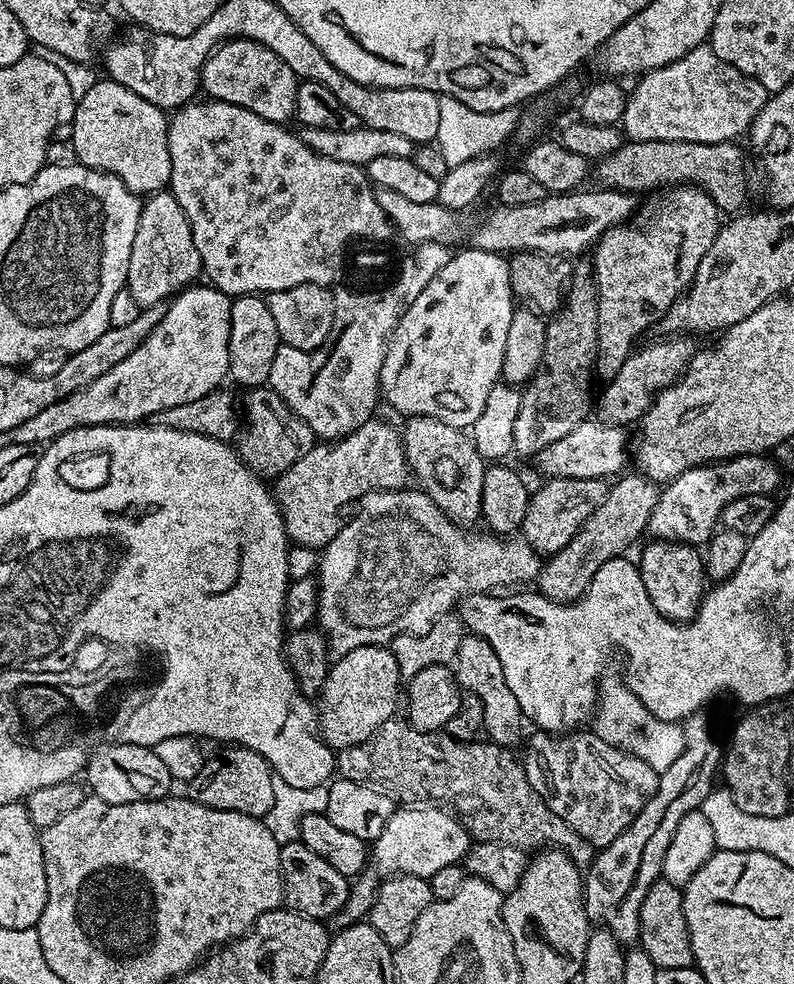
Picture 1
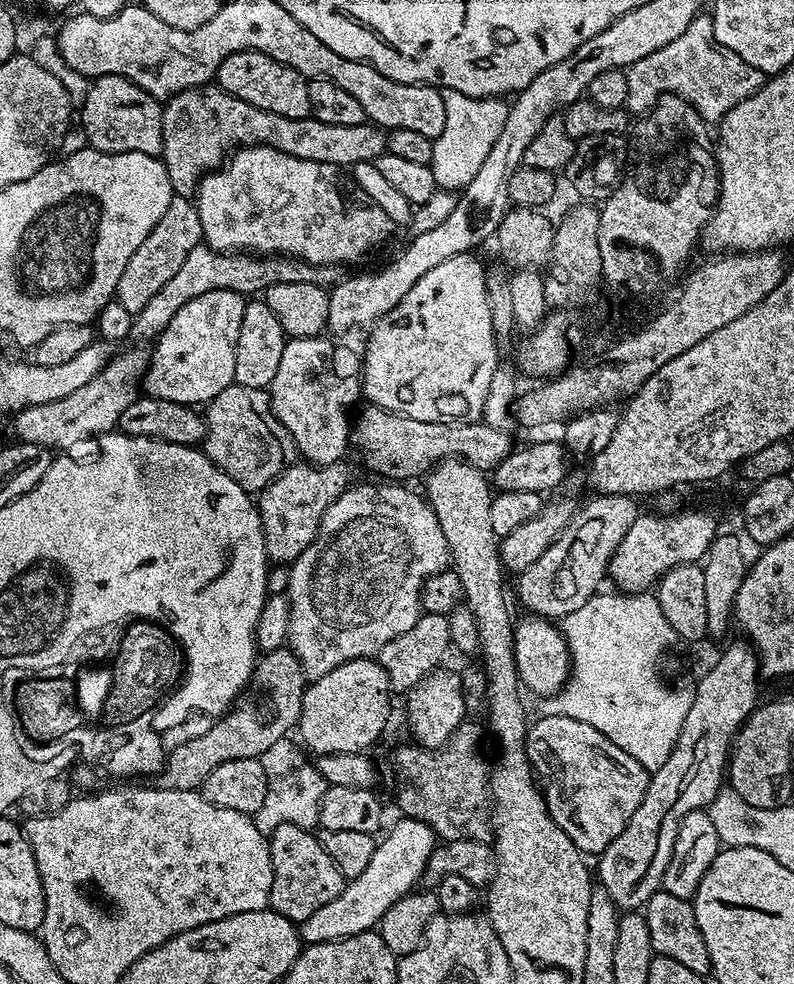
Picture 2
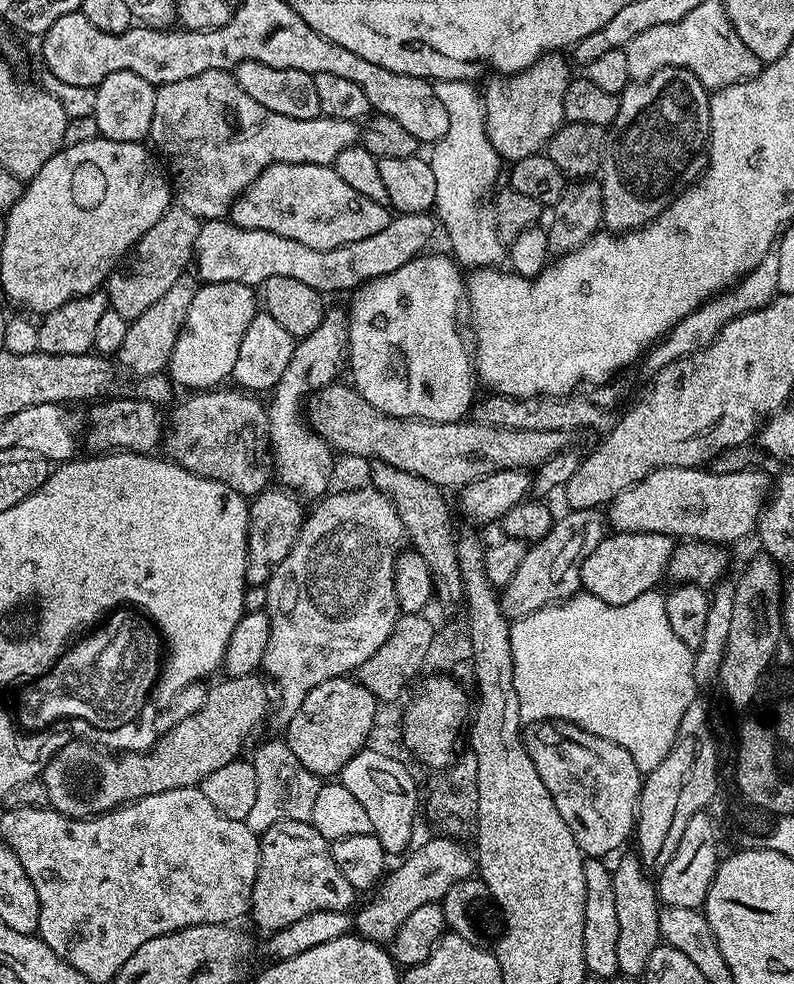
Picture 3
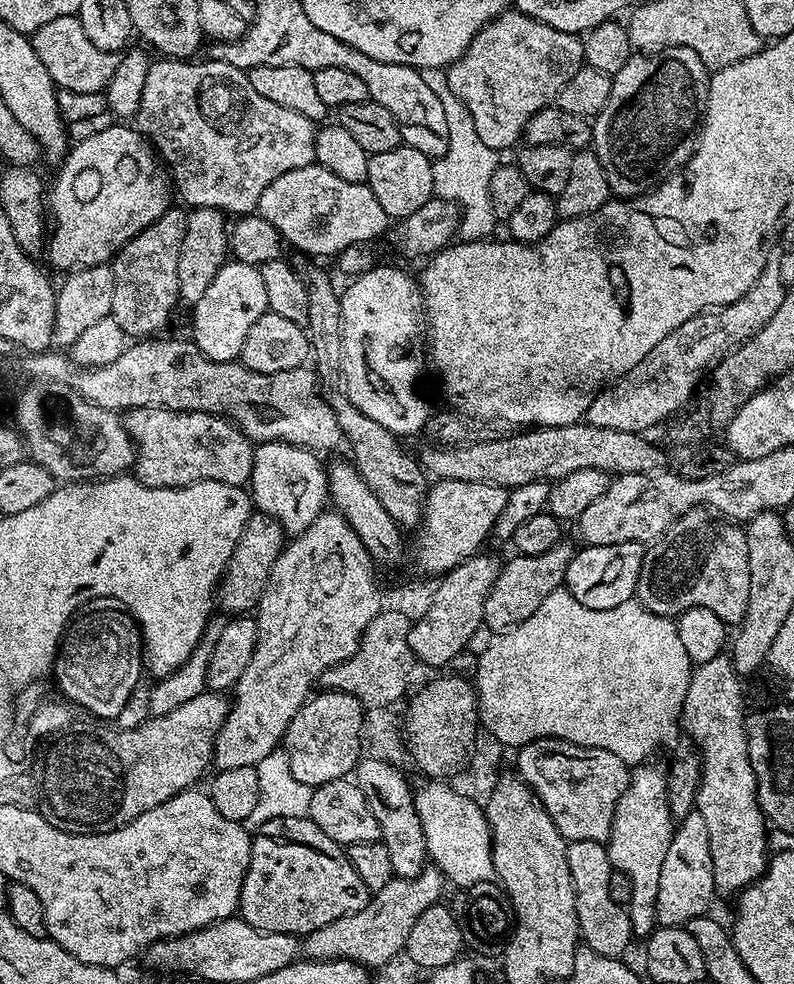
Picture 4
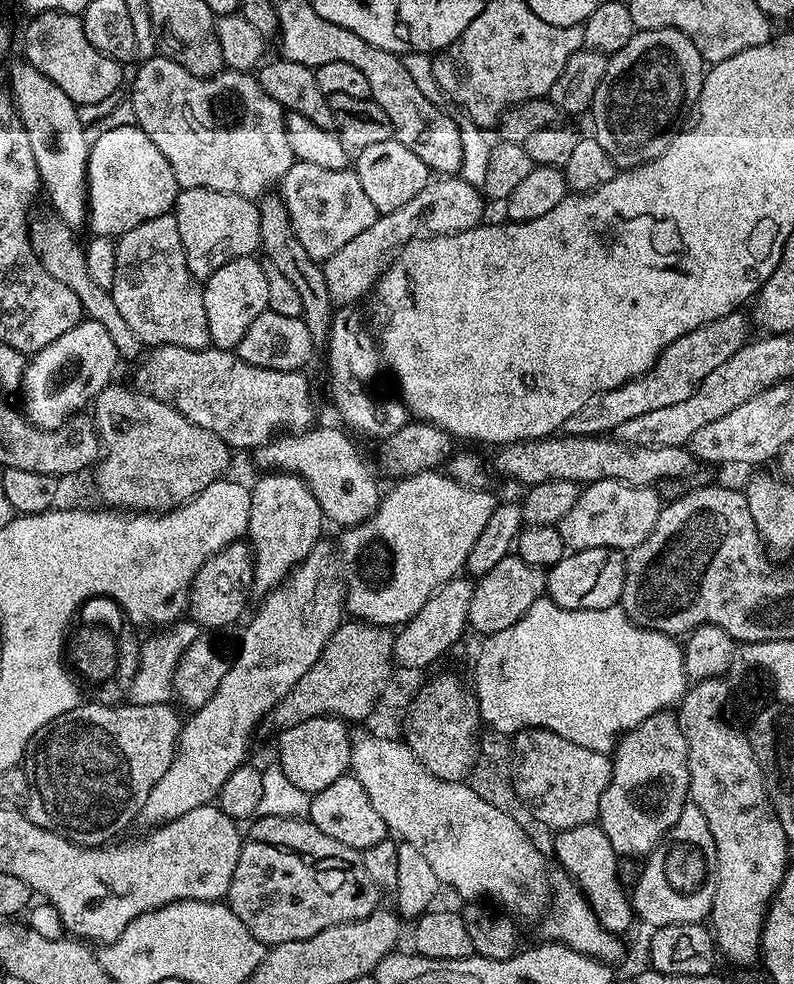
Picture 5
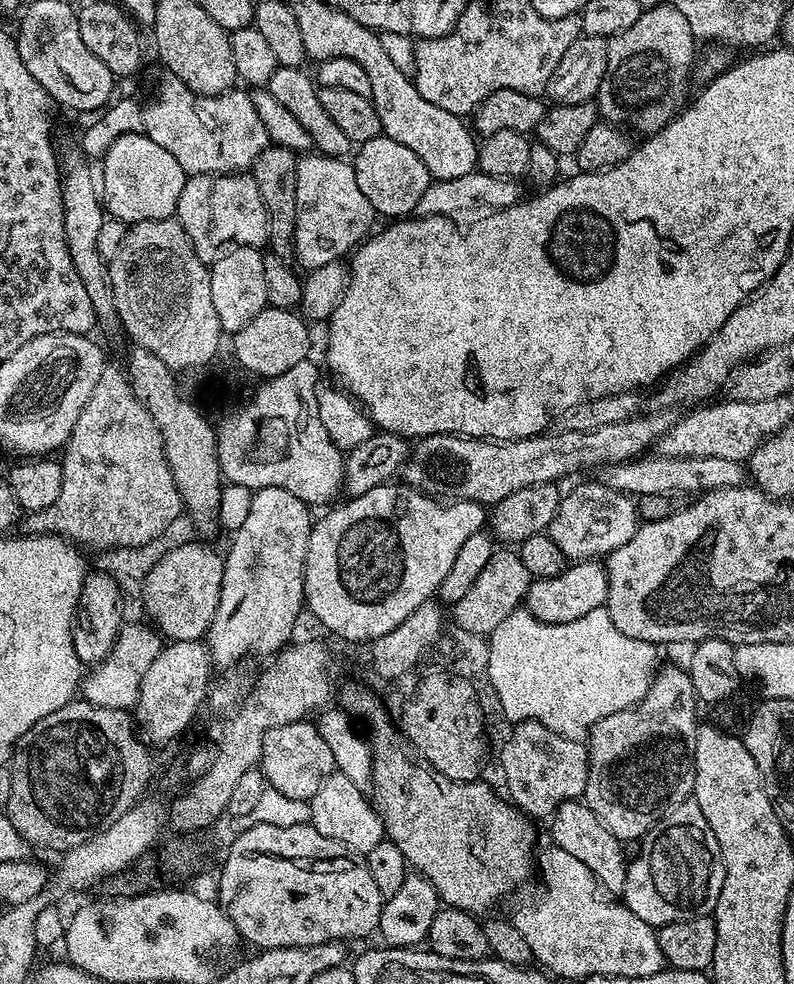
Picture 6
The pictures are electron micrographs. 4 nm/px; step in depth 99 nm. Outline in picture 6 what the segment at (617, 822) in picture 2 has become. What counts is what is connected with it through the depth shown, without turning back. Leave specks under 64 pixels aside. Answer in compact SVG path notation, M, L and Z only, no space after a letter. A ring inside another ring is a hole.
M522 720L499 750L498 763L505 772L503 787L511 803L529 817L551 817L562 802L583 797L588 781L588 750L581 741L562 738L537 720Z

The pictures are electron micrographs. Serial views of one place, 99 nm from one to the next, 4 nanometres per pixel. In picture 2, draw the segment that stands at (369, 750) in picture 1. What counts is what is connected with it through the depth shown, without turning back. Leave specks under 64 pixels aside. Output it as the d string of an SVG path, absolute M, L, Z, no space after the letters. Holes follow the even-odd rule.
M479 723L460 724L442 748L429 750L411 746L398 749L392 756L392 768L396 771L396 800L404 811L401 813L430 826L444 842L488 842L494 836L494 820L490 815L490 760L480 749L484 736L486 740L486 732L476 724Z

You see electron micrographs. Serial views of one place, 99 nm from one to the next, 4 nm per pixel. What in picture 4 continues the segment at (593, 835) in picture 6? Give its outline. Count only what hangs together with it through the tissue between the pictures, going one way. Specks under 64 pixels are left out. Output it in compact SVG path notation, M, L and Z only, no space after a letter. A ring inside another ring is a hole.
M589 840L571 841L566 850L566 862L570 862L570 878L574 882L576 917L580 927L579 939L583 947L603 956L623 957L623 952L634 943L632 923L627 907L612 897L614 869L608 857L607 847Z

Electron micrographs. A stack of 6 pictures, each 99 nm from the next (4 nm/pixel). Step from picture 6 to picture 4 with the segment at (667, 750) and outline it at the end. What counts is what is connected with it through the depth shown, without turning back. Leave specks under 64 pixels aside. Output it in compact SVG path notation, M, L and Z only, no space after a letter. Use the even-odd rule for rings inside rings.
M649 762L633 767L628 777L628 788L616 803L612 832L608 835L606 847L613 869L628 879L632 893L626 899L628 917L632 923L632 935L636 938L647 938L656 931L656 899L658 898L658 878L662 874L662 862L666 862L666 850L670 850L674 817L668 801L668 772L660 769L656 762Z

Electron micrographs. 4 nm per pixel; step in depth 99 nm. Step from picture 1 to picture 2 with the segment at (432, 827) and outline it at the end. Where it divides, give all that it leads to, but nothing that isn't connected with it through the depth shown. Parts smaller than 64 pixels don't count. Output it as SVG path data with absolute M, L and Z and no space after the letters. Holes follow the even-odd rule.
M400 818L386 832L383 833L384 840L382 836L377 843L366 870L362 870L358 878L347 881L344 891L338 894L338 898L334 898L334 902L326 902L326 906L321 906L299 925L300 938L305 945L325 944L373 931L379 925L382 914L386 914L394 902L407 896L421 883L430 854L438 843L436 833L421 820L411 818Z

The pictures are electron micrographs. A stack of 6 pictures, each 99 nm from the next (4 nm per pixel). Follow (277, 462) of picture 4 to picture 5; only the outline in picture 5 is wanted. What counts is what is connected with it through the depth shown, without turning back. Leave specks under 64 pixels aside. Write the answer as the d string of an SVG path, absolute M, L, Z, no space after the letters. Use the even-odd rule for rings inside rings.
M279 470L269 471L250 491L250 518L247 539L252 549L252 578L255 587L271 590L288 577L296 565L321 543L320 531L326 527L322 506L301 476Z

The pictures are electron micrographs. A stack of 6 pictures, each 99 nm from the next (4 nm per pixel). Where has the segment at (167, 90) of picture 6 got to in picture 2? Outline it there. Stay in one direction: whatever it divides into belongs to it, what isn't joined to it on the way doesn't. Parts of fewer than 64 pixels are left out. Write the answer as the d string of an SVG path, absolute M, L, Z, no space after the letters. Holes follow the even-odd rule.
M219 86L191 88L177 96L169 96L163 110L162 159L170 174L172 191L177 196L191 197L202 177L219 168L237 148L250 144L265 144L294 158L337 166L375 162L386 151L385 129L371 122L358 126L330 126L330 122L311 118L282 118L226 94Z

